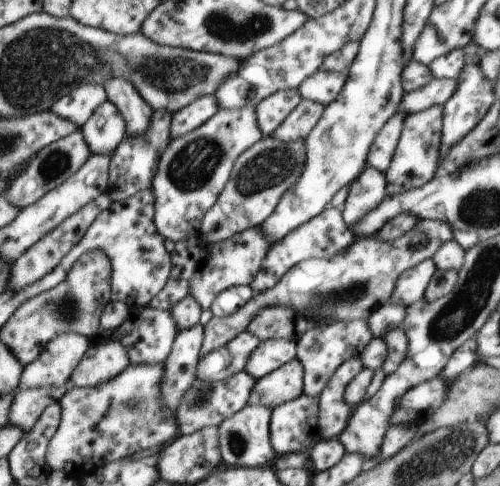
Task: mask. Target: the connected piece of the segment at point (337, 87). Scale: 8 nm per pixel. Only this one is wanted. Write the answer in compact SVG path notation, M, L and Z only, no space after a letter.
M318 70L305 79L297 87L297 91L302 99L311 99L311 101L317 101L323 107L327 107L337 99L337 95L343 90L346 77L347 73Z

